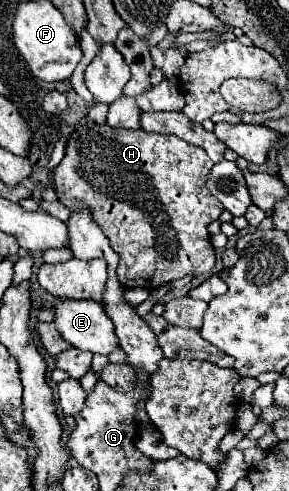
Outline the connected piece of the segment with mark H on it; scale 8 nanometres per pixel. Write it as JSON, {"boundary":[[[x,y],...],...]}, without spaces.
{"boundary":[[[81,120],[73,132],[69,134],[67,138],[67,148],[65,148],[65,156],[61,160],[61,164],[53,170],[53,184],[55,184],[55,192],[57,192],[57,198],[59,202],[63,202],[65,206],[83,206],[83,208],[89,208],[91,212],[91,218],[93,222],[103,230],[103,234],[109,238],[111,242],[111,248],[115,252],[119,252],[121,260],[119,260],[119,268],[117,268],[117,276],[121,278],[121,284],[125,288],[147,288],[147,290],[155,290],[171,280],[177,280],[177,278],[185,278],[187,274],[193,274],[193,276],[199,276],[199,274],[205,274],[213,268],[215,264],[215,248],[211,246],[209,242],[209,232],[207,232],[207,226],[219,218],[219,214],[223,212],[223,206],[221,202],[205,188],[205,182],[207,182],[207,176],[211,172],[211,158],[207,156],[207,152],[203,148],[197,148],[197,146],[191,146],[191,144],[185,144],[183,140],[179,140],[177,136],[169,136],[169,134],[151,134],[151,132],[145,132],[141,128],[137,130],[115,130],[111,128],[109,124],[95,124],[91,120]]]}

